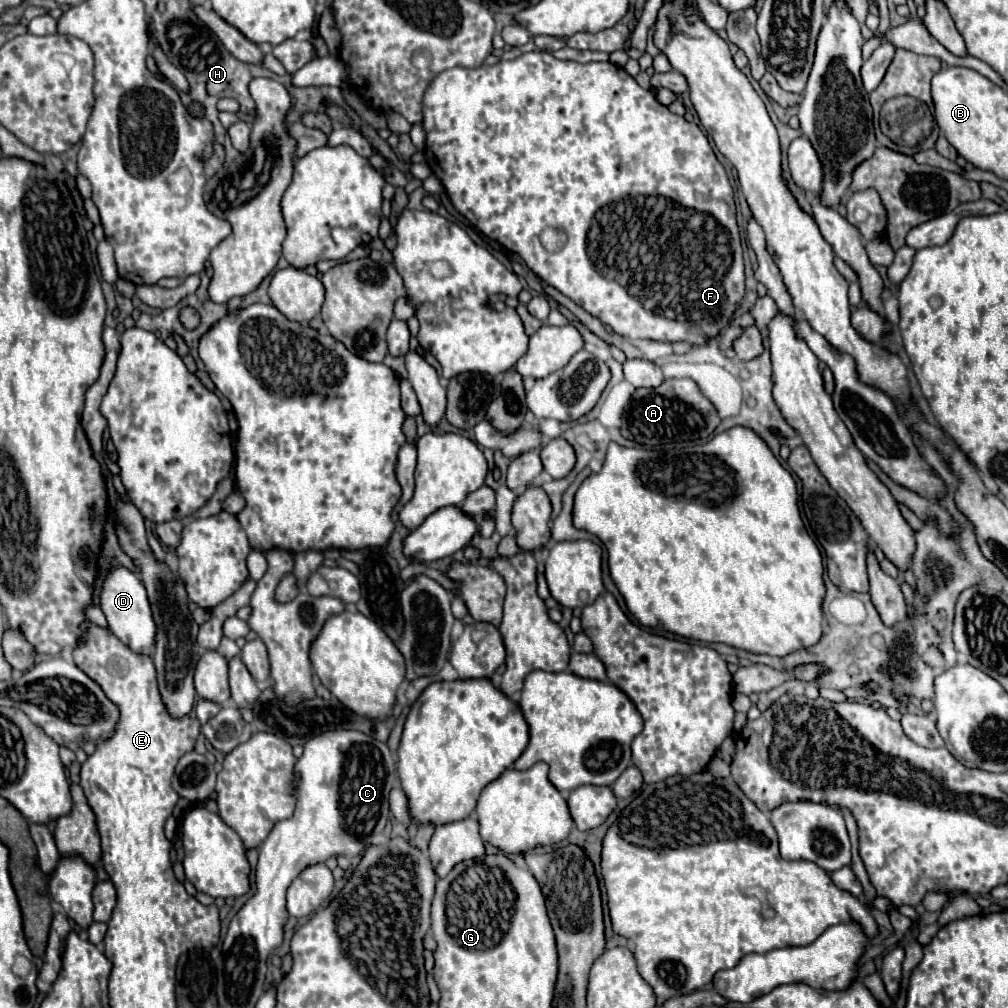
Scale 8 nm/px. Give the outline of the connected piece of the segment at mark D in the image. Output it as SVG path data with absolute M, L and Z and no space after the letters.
M115 568L103 582L101 592L101 610L107 616L109 630L135 654L153 654L157 626L153 620L153 612L149 606L149 598L143 582L125 568Z

